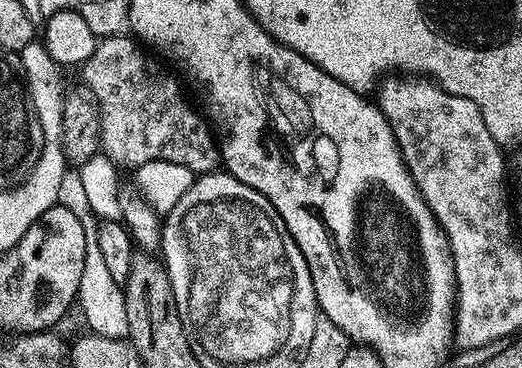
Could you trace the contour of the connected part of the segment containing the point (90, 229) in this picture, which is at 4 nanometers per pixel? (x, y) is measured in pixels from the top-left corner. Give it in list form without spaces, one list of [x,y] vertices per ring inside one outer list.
[[[67,174],[59,185],[59,198],[57,203],[61,204],[75,218],[79,218],[79,223],[83,226],[83,234],[87,238],[87,251],[83,258],[83,278],[79,278],[79,290],[75,301],[76,307],[81,307],[81,316],[85,319],[85,324],[90,333],[103,338],[115,338],[124,340],[129,335],[127,326],[127,302],[125,301],[124,287],[115,282],[109,267],[105,264],[101,247],[99,247],[99,223],[95,213],[91,210],[91,205],[87,199],[87,194],[83,187],[83,178],[80,174]]]

